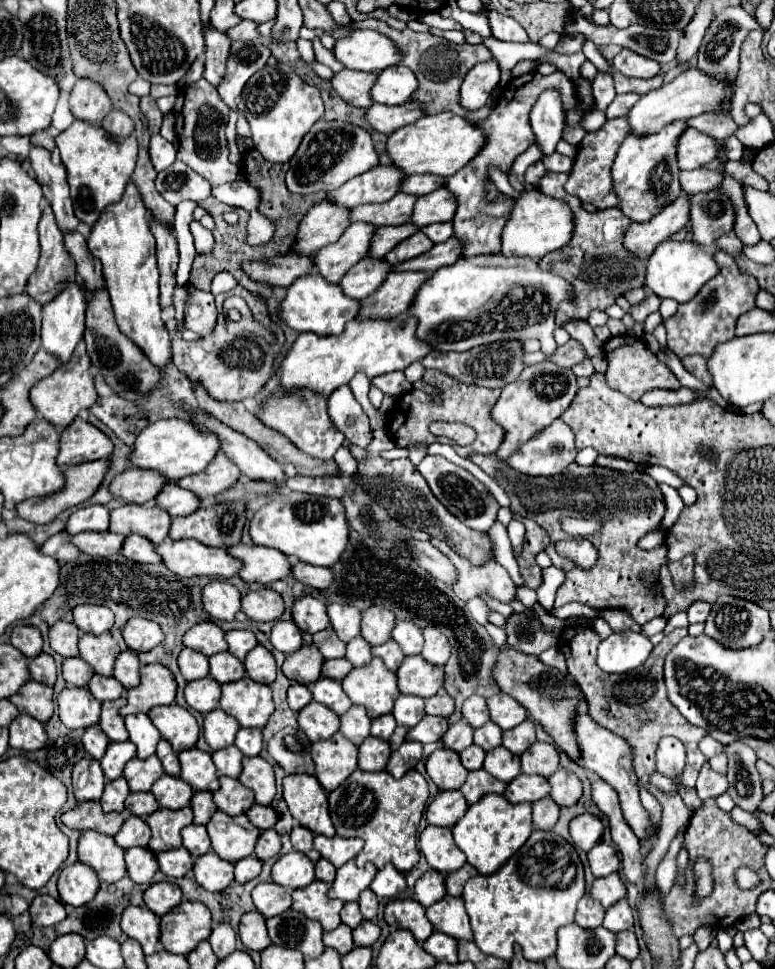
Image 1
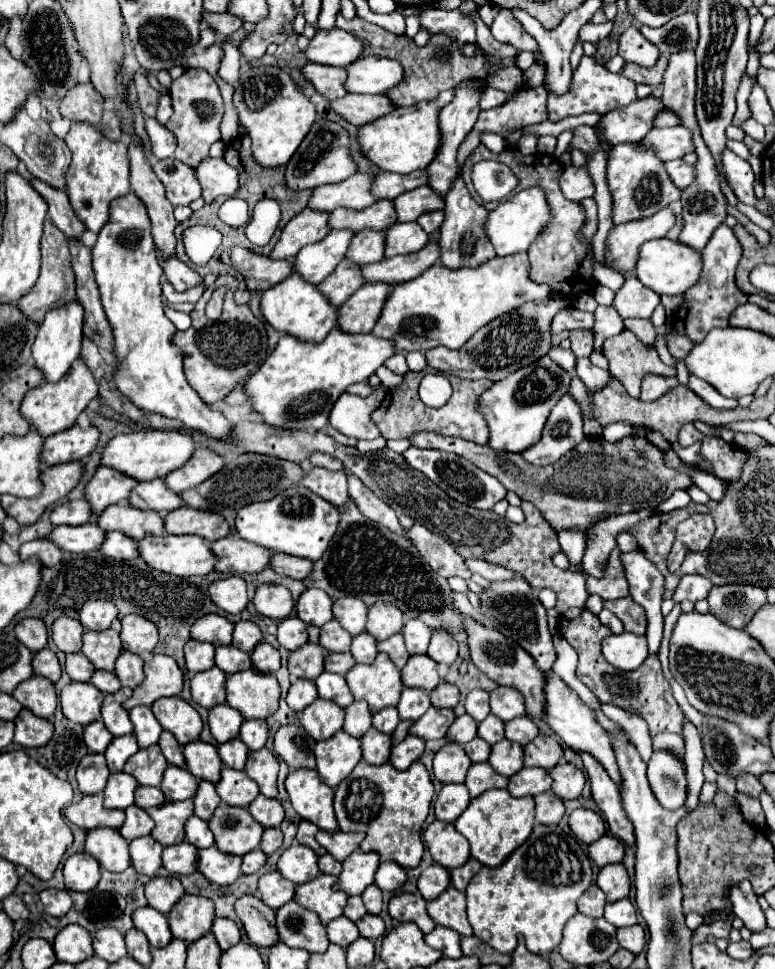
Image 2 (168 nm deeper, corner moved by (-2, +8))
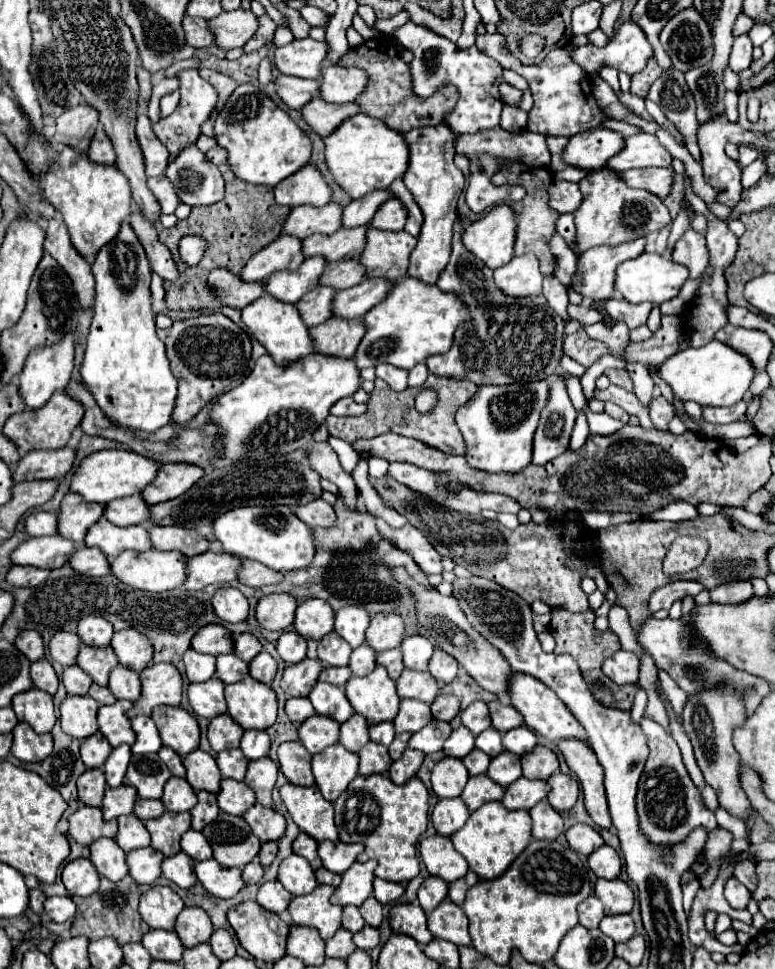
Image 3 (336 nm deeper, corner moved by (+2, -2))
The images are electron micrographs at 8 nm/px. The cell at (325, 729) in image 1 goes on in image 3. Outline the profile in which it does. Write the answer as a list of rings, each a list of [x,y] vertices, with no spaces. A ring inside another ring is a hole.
[[[320,714],[310,716],[298,726],[300,742],[306,746],[310,754],[318,754],[330,744],[336,744],[340,734],[338,730],[340,730],[340,724],[336,720],[330,720],[328,716],[320,716]]]

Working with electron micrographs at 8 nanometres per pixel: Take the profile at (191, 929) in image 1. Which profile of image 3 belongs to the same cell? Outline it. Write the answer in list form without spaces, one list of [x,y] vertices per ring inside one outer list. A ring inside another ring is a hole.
[[[184,908],[178,914],[176,926],[174,926],[174,932],[180,936],[186,948],[194,948],[202,942],[208,942],[208,938],[212,936],[212,930],[214,928],[208,914],[200,908]]]

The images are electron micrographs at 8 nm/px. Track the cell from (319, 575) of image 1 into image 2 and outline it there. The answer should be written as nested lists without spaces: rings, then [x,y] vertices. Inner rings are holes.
[[[274,554],[270,558],[270,568],[276,574],[290,576],[290,578],[296,578],[296,580],[304,580],[310,574],[310,570],[312,570],[312,562],[304,560],[304,558],[296,558],[296,556]]]

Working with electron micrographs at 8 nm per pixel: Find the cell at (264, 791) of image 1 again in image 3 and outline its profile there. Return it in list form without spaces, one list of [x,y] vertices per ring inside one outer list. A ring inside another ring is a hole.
[[[258,758],[248,762],[246,784],[256,792],[256,802],[262,806],[272,806],[272,788],[276,784],[278,768],[270,758]]]

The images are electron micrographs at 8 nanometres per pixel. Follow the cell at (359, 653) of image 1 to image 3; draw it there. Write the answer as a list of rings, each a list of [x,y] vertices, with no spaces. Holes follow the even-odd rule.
[[[362,644],[356,650],[352,650],[348,666],[354,676],[366,676],[376,668],[376,652],[368,644]]]

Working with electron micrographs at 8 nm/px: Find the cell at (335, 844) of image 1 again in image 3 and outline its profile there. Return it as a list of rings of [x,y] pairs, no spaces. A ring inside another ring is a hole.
[[[320,842],[318,844],[318,856],[322,858],[324,868],[338,872],[338,874],[346,872],[362,850],[364,846],[360,844],[344,844],[344,842]]]

